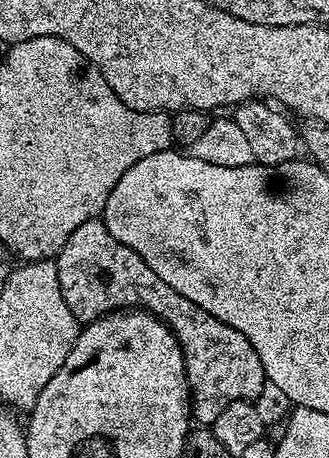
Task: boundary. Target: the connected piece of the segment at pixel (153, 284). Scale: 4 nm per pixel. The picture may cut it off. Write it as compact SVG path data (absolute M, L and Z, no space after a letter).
M103 220L87 221L78 227L66 239L66 247L55 257L56 270L58 271L58 283L62 287L62 299L66 299L66 307L74 314L74 319L81 323L97 321L99 317L107 317L110 313L117 311L143 311L153 313L159 321L167 325L169 331L178 339L180 350L184 356L184 374L188 380L188 391L192 403L192 421L200 427L211 427L230 407L230 403L235 401L255 402L256 396L263 389L266 389L266 378L262 359L258 359L258 351L250 347L250 339L242 335L234 327L222 323L222 319L214 319L210 311L202 311L198 303L190 303L186 295L178 295L174 287L169 287L167 283L162 283L150 267L142 259L142 255L135 253L126 243L118 243L114 235L104 226Z

